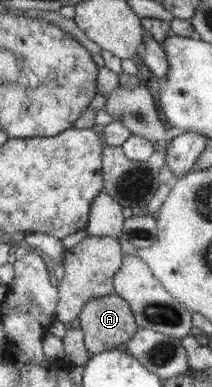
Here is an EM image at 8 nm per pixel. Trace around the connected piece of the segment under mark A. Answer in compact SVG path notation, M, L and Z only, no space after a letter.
M116 295L91 298L78 318L89 356L126 344L137 328L128 305Z

